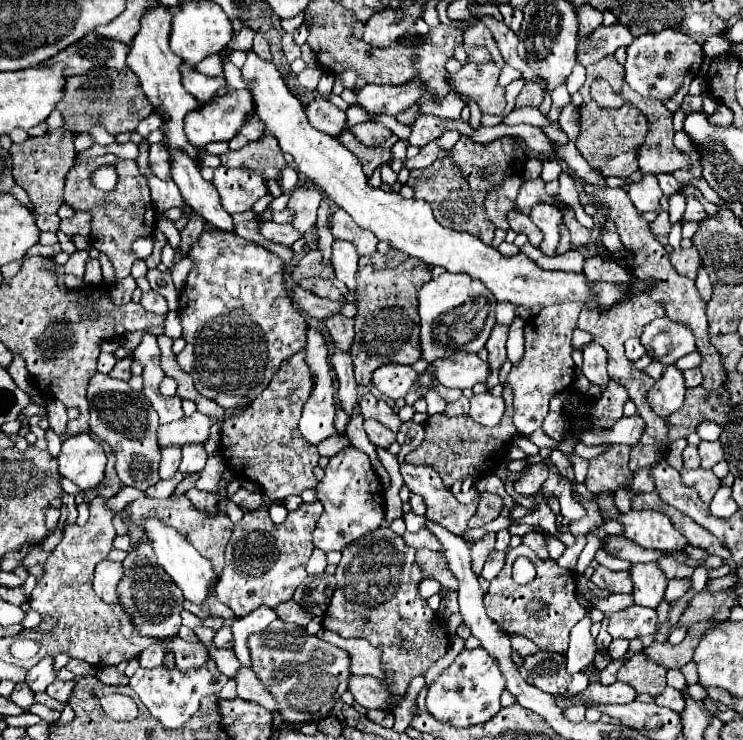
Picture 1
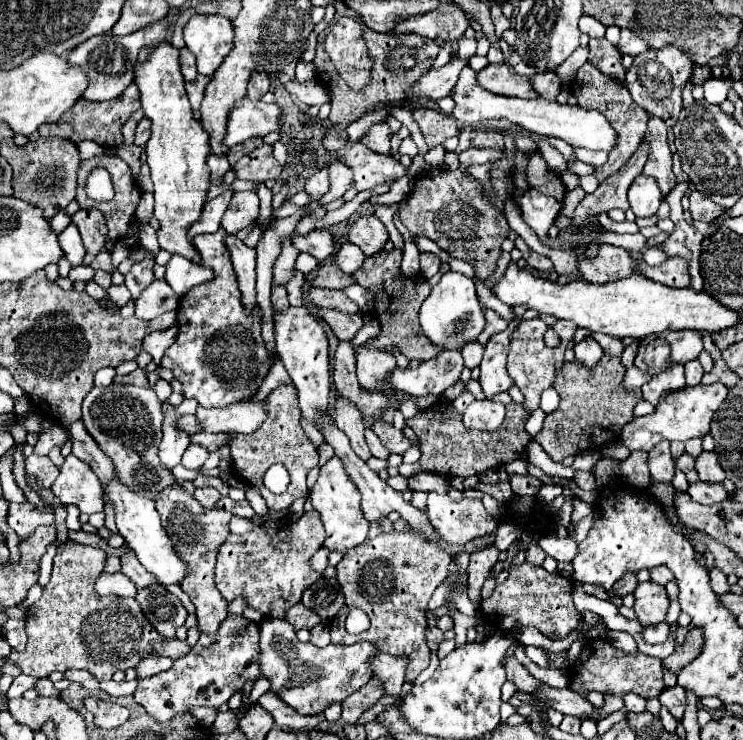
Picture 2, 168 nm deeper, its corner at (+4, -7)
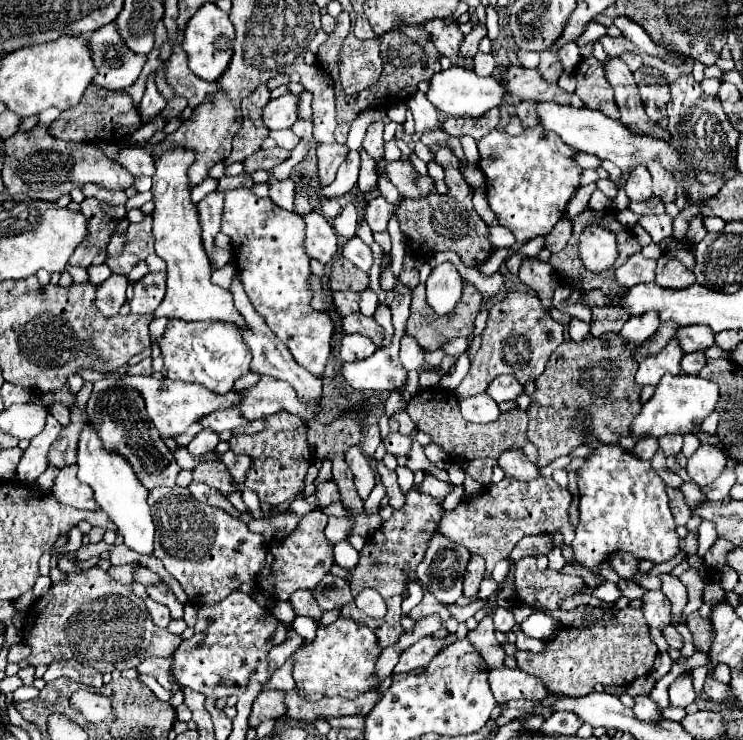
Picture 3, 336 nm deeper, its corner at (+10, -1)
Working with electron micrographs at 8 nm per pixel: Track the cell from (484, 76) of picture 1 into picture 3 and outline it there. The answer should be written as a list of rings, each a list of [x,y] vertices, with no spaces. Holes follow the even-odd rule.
[[[509,67],[503,71],[503,85],[517,99],[535,99],[535,101],[555,101],[561,105],[571,103],[571,95],[559,89],[557,83],[547,83],[537,69],[527,67]]]

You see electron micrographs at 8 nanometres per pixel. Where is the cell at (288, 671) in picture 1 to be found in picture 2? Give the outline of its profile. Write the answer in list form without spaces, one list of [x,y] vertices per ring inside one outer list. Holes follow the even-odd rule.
[[[265,619],[261,623],[259,633],[261,677],[269,679],[271,691],[301,715],[321,715],[331,703],[335,701],[343,703],[353,691],[367,685],[371,677],[367,661],[375,653],[377,649],[367,641],[359,641],[349,647],[331,643],[319,649],[313,643],[301,643],[295,635],[295,629],[283,619]]]

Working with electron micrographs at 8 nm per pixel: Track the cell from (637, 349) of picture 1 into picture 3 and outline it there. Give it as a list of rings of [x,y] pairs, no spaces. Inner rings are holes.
[[[643,313],[641,317],[631,317],[623,329],[621,329],[621,335],[625,337],[625,341],[637,341],[637,343],[643,343],[647,341],[659,327],[659,321],[657,321],[657,313]]]

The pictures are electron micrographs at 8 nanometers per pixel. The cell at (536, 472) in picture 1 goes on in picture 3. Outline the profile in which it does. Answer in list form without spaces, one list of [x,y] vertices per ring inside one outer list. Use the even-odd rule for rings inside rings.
[[[509,449],[501,453],[497,463],[505,471],[505,475],[511,475],[519,481],[531,481],[539,475],[539,469],[527,459],[527,455],[521,449]]]

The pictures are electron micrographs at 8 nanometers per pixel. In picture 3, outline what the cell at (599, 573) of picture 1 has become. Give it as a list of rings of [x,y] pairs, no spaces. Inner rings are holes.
[[[613,553],[611,565],[613,565],[613,569],[617,571],[617,575],[621,579],[633,579],[633,575],[637,573],[639,561],[631,553]]]

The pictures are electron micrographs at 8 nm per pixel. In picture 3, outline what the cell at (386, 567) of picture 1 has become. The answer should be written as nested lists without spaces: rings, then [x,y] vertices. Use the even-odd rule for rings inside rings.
[[[415,489],[409,491],[407,495],[407,501],[401,509],[393,511],[391,519],[385,521],[377,531],[375,535],[369,537],[365,549],[361,551],[361,559],[359,559],[359,565],[355,569],[351,569],[351,577],[349,577],[349,585],[351,585],[351,593],[353,597],[359,595],[363,589],[375,589],[379,591],[379,595],[385,599],[387,603],[387,615],[383,619],[373,619],[367,617],[363,611],[357,609],[355,601],[351,601],[349,605],[343,607],[341,611],[341,617],[351,617],[355,621],[361,621],[365,623],[379,639],[379,647],[385,649],[389,645],[393,645],[399,635],[403,633],[403,627],[401,627],[401,591],[407,589],[407,571],[411,569],[417,569],[417,565],[421,563],[423,559],[423,553],[427,549],[427,543],[431,539],[431,535],[435,533],[437,525],[439,525],[439,519],[441,519],[441,513],[443,513],[443,507],[441,507],[441,499],[437,497],[429,497],[429,495],[423,495]]]

